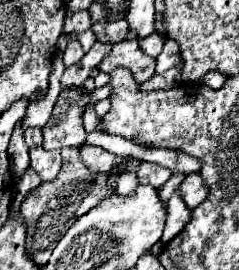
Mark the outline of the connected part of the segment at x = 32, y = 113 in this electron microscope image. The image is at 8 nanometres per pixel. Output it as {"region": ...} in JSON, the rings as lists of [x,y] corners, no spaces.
{"region":[[[53,60],[51,74],[49,74],[49,88],[47,88],[47,92],[45,92],[45,96],[41,100],[37,100],[35,104],[31,104],[27,108],[27,114],[25,114],[25,120],[23,120],[23,128],[45,126],[45,122],[49,120],[49,116],[53,112],[57,96],[59,96],[59,80],[61,80],[63,70],[65,70],[63,60]]]}

